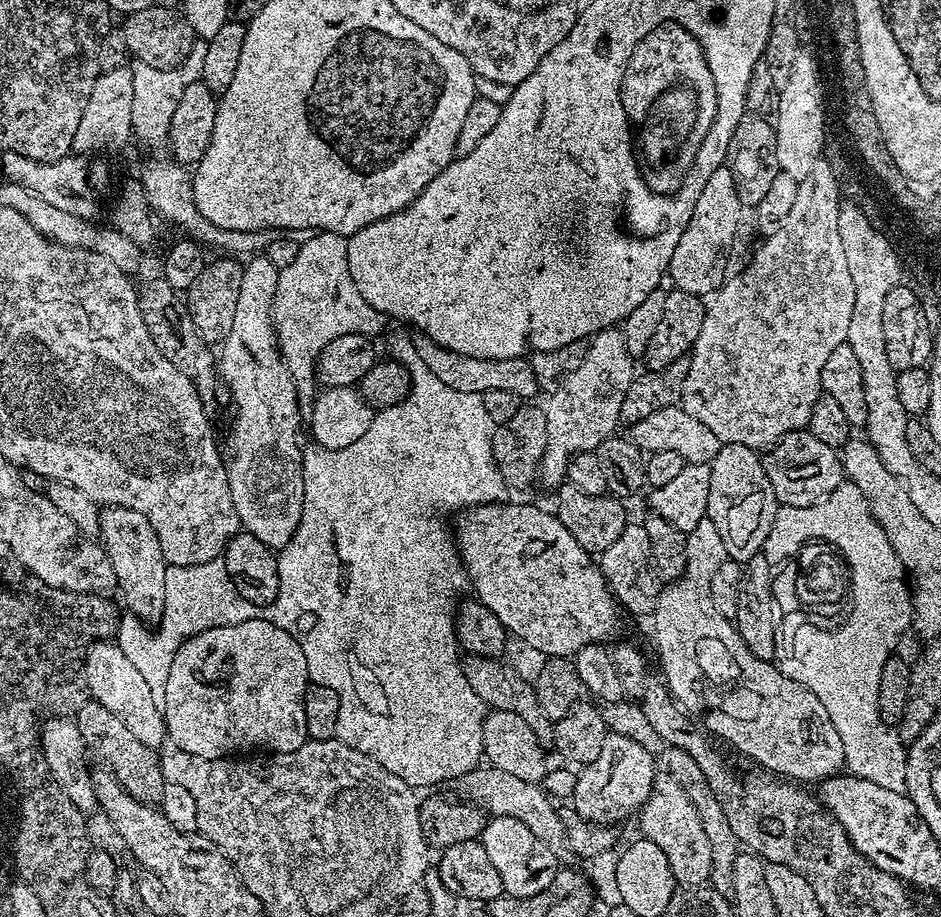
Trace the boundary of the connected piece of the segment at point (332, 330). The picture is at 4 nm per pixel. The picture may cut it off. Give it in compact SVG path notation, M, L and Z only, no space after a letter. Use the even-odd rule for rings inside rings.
M313 236L305 239L300 245L300 253L292 268L283 273L280 284L281 310L283 312L284 330L287 339L300 348L321 346L328 340L337 340L343 336L365 338L378 328L374 313L362 302L350 278L350 254L348 240L338 236Z

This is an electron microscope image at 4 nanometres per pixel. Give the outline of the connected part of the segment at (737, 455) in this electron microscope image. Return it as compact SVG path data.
M741 444L721 446L716 457L710 461L710 502L707 519L714 522L714 530L726 546L726 557L747 562L761 555L766 538L776 521L776 495L766 478L763 459L757 449Z

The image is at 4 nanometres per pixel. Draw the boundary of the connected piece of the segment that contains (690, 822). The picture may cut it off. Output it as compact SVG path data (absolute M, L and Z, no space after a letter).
M667 772L659 773L650 796L638 814L641 835L656 844L668 860L674 881L681 887L701 887L709 881L710 842L701 819L686 792Z

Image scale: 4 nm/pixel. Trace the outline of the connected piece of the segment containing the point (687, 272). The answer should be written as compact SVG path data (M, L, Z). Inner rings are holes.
M716 168L714 174L706 178L706 186L702 186L702 194L698 194L694 202L694 210L668 263L666 276L669 281L673 280L671 283L675 287L698 297L703 297L704 292L715 293L722 283L722 276L715 272L716 263L719 262L720 255L731 246L732 239L740 228L740 212L742 213L742 205L731 168Z

